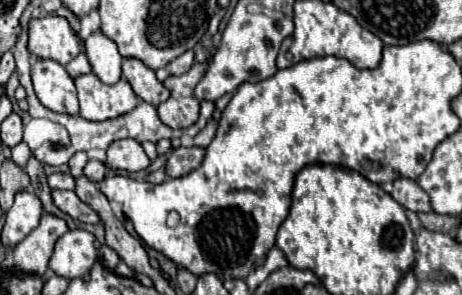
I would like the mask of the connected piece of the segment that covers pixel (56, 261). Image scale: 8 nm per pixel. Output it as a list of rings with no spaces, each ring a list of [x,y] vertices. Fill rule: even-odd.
[[[67,231],[59,241],[55,243],[55,251],[49,259],[51,273],[75,279],[89,273],[89,267],[93,267],[97,259],[97,249],[93,247],[93,235],[87,231]]]

